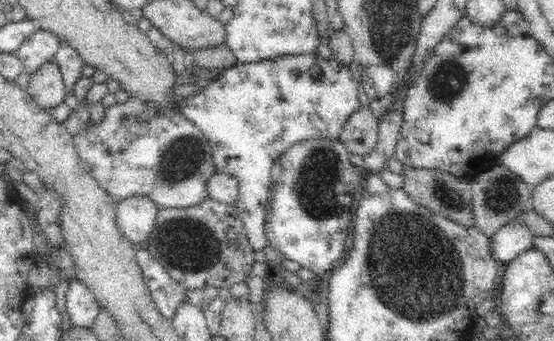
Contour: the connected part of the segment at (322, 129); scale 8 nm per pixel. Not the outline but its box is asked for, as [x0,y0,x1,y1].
[180,53,361,251]

